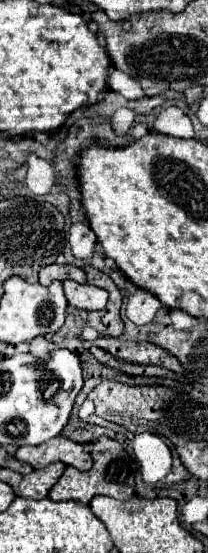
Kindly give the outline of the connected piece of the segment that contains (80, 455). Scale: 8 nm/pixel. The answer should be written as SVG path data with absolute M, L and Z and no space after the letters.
M56 437L46 443L40 443L40 445L20 447L16 451L16 459L30 463L34 469L46 467L56 461L60 461L64 465L72 465L78 471L88 471L92 467L90 453L86 453L80 443L70 441L66 437Z

